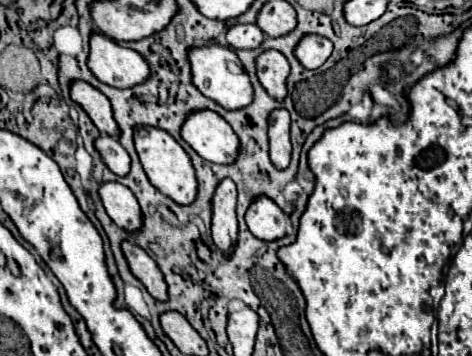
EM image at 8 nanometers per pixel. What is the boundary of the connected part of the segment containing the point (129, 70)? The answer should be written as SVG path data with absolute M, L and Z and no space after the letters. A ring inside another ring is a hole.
M92 32L90 36L88 68L100 82L114 88L136 86L150 74L148 64L140 54L120 46L100 32Z

